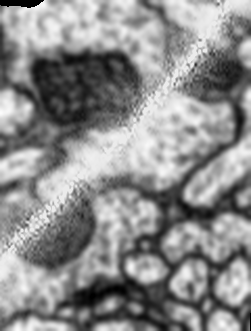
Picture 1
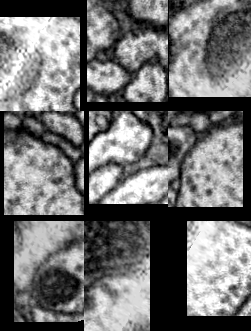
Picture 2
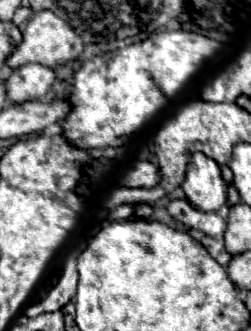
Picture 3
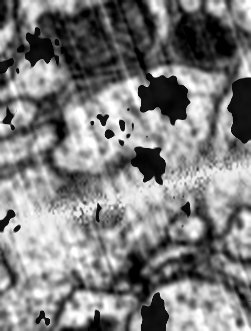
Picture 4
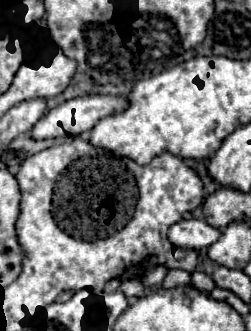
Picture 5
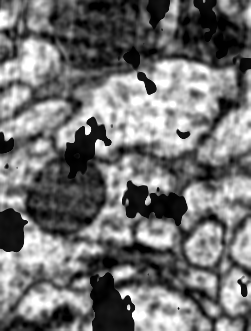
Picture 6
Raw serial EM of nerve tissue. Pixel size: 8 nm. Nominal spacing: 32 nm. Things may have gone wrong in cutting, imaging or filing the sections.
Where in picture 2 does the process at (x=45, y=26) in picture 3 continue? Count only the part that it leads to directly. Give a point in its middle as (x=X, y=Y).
(x=123, y=143)

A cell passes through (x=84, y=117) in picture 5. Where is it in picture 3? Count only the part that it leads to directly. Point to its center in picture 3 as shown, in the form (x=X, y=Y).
(x=31, y=118)

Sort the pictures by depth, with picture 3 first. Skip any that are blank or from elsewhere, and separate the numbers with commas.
3, 4, 6, 1, 2, 5

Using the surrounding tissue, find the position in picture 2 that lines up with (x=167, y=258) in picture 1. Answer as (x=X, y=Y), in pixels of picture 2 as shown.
(x=123, y=65)

